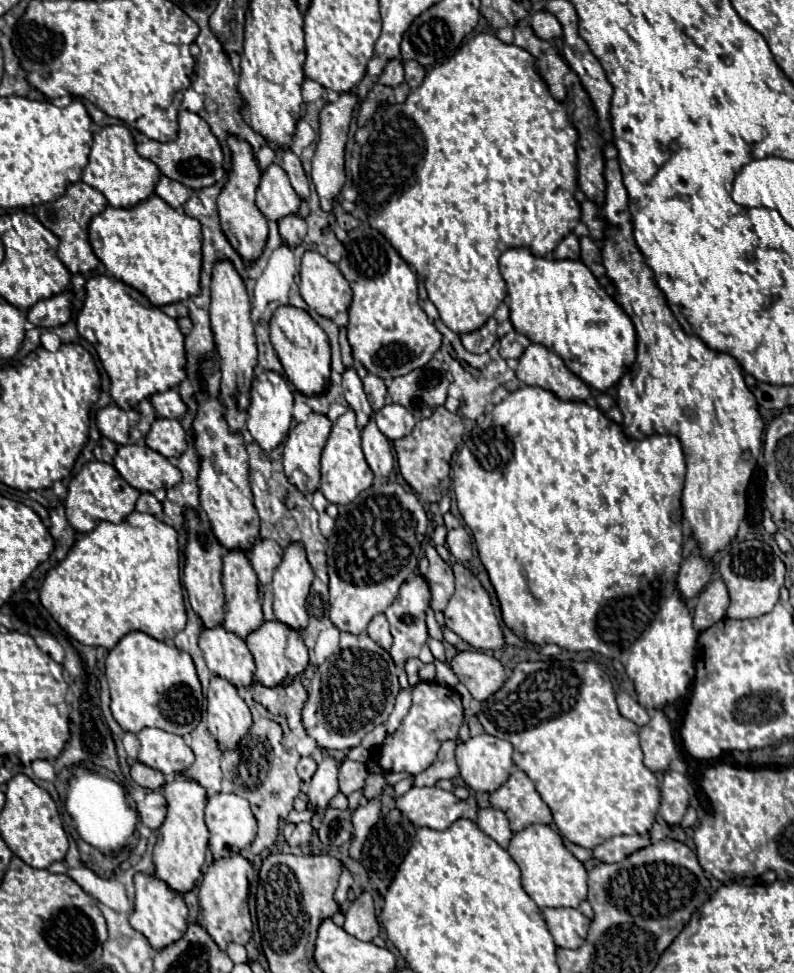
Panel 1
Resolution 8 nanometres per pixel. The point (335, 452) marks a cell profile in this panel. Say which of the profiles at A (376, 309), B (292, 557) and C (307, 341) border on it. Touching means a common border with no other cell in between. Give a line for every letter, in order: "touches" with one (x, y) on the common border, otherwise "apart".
A: apart
B: apart
C: apart

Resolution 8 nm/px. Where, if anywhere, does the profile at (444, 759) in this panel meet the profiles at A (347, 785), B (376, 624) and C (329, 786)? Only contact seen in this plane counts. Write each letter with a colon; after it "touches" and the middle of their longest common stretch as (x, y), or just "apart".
A: apart
B: apart
C: apart

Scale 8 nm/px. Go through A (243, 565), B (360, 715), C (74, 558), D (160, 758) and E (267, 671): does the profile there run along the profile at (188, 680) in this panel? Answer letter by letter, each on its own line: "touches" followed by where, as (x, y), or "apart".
A: apart
B: apart
C: touches (141, 632)
D: touches (160, 728)
E: apart

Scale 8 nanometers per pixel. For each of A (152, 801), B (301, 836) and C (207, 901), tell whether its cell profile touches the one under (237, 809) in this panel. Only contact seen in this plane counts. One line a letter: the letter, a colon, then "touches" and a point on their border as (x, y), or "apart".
A: apart
B: apart
C: touches (227, 856)

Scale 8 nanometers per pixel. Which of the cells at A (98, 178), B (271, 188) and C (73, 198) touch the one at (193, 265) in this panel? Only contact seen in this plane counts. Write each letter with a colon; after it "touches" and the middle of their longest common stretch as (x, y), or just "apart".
A: touches (130, 206)
B: apart
C: touches (87, 234)

